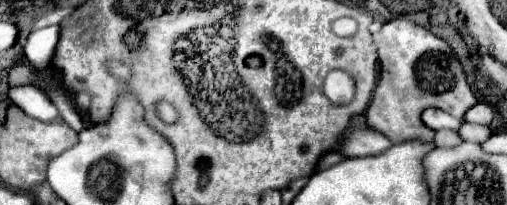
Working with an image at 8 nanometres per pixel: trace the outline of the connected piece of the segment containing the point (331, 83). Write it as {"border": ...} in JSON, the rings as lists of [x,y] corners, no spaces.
{"border":[[[332,72],[324,82],[326,96],[336,104],[348,104],[354,94],[354,80],[346,72]]]}

